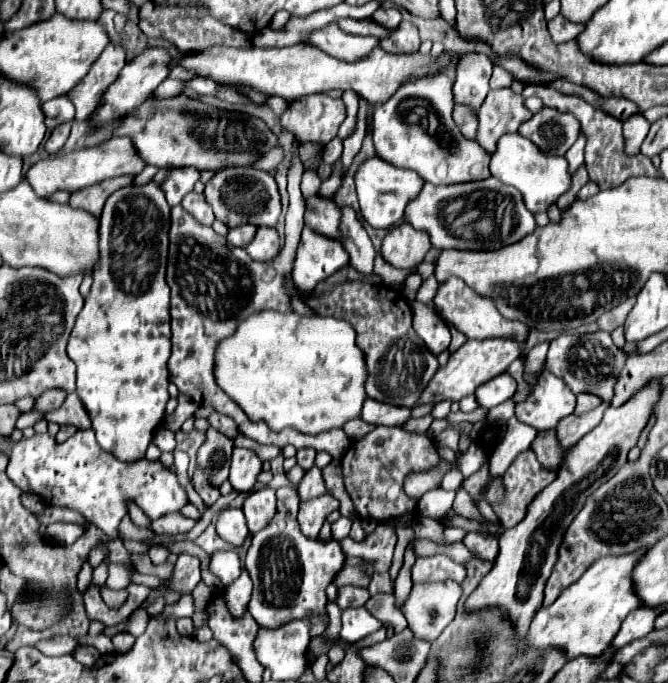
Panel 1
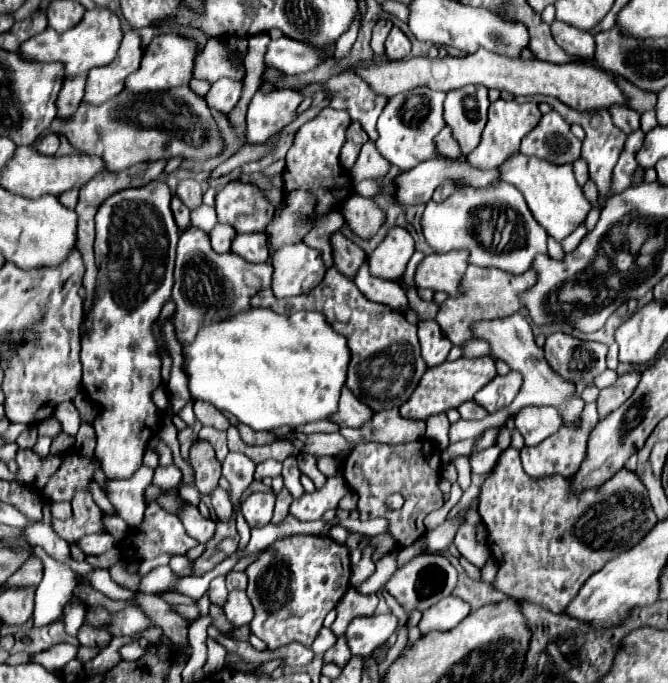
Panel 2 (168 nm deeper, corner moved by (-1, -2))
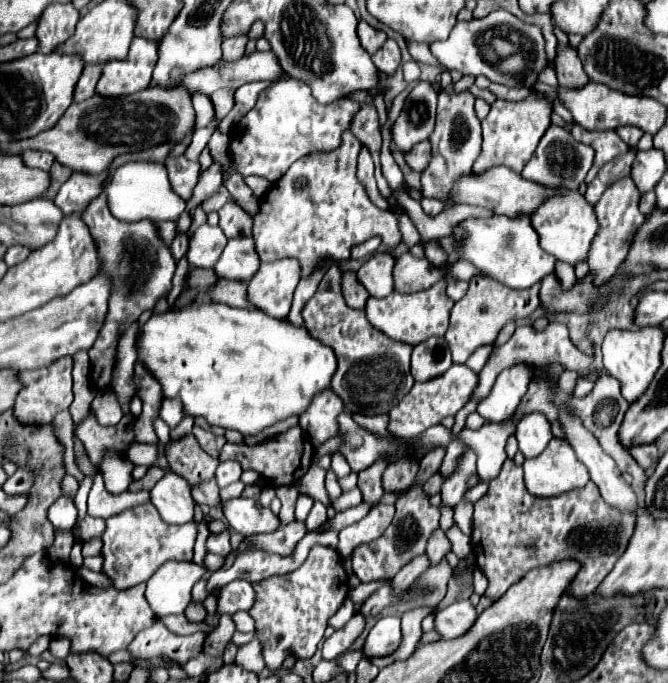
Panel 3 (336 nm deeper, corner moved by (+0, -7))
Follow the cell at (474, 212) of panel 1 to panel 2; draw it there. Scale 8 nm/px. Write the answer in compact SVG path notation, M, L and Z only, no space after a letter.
M508 182L488 186L488 190L460 188L442 202L430 200L422 214L422 234L436 252L468 250L470 264L494 266L512 274L530 268L536 254L546 252L546 230L534 220L524 196Z

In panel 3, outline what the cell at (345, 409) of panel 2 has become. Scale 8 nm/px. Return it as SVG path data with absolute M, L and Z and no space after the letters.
M321 391L315 395L307 411L299 415L299 425L303 429L303 435L311 439L313 447L319 447L327 439L337 435L337 415L343 411L343 401L331 391Z

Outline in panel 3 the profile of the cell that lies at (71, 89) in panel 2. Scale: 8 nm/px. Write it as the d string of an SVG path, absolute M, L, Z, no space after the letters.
M85 65L81 77L79 77L79 83L75 87L75 101L81 103L85 99L89 99L91 95L95 95L95 85L99 81L99 75L101 75L101 65Z

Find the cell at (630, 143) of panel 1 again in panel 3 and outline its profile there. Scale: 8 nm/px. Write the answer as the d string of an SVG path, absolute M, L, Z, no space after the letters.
M625 177L625 179L617 181L615 185L611 185L603 193L599 203L595 205L595 213L597 213L597 219L601 223L599 235L595 237L595 241L591 245L591 251L589 251L589 269L591 269L591 275L593 275L593 285L595 287L607 285L607 283L617 279L617 269L625 261L637 229L645 221L637 203L639 203L639 191L635 189L635 183L631 181L631 177Z

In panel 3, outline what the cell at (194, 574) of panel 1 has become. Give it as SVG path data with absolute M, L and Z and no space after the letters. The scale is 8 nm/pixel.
M289 523L289 525L281 525L275 533L269 533L269 535L253 535L253 537L245 537L239 545L239 553L253 545L253 547L259 547L259 549L265 549L265 551L271 551L271 553L277 553L281 557L289 557L293 555L295 551L295 545L305 537L305 523Z

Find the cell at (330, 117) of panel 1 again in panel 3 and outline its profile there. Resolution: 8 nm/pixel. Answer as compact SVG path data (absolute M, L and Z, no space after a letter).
M351 131L343 133L339 149L315 153L295 161L289 171L261 199L257 215L253 215L253 241L261 261L277 261L293 257L301 265L301 277L311 275L321 261L341 263L351 255L353 245L353 197L357 197L357 245L379 237L387 251L401 243L399 221L393 211L383 211L367 199L363 185L357 181L357 155L361 143Z

